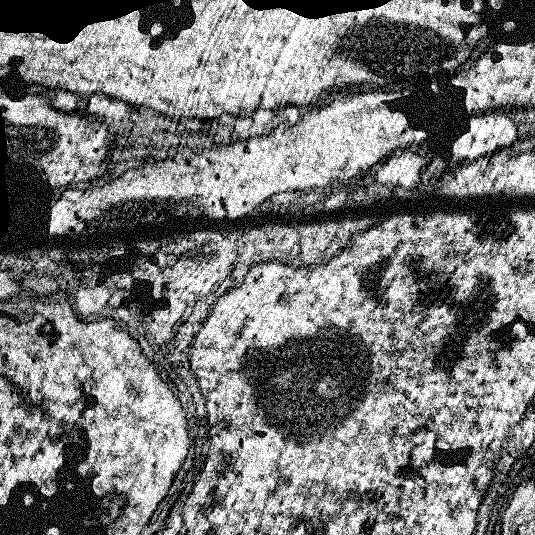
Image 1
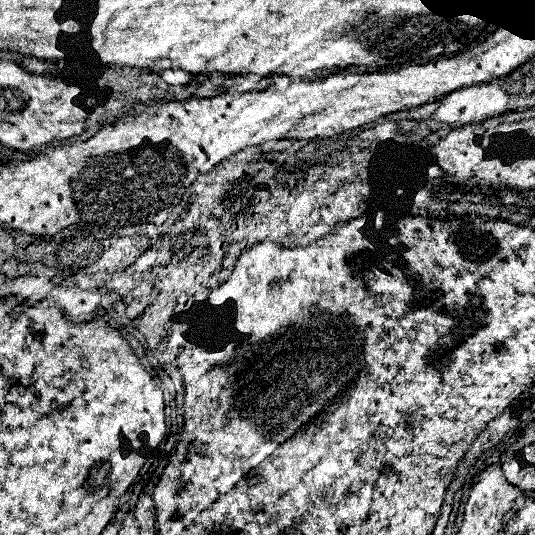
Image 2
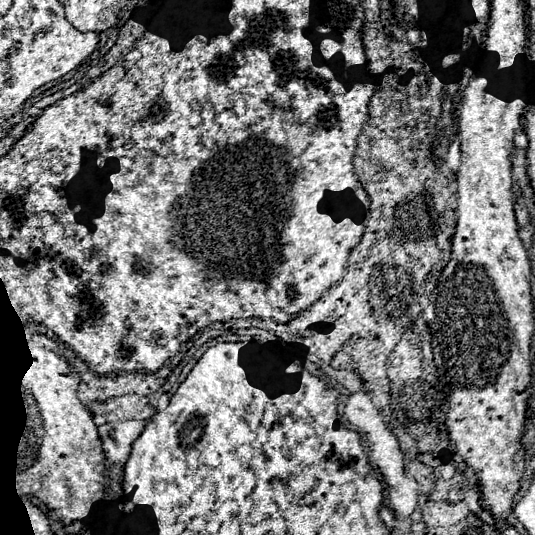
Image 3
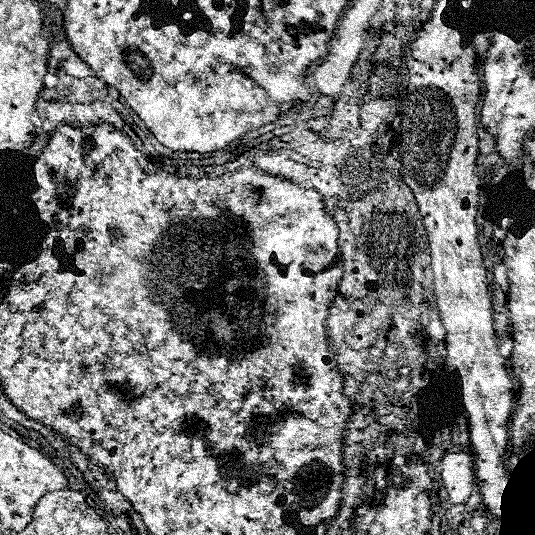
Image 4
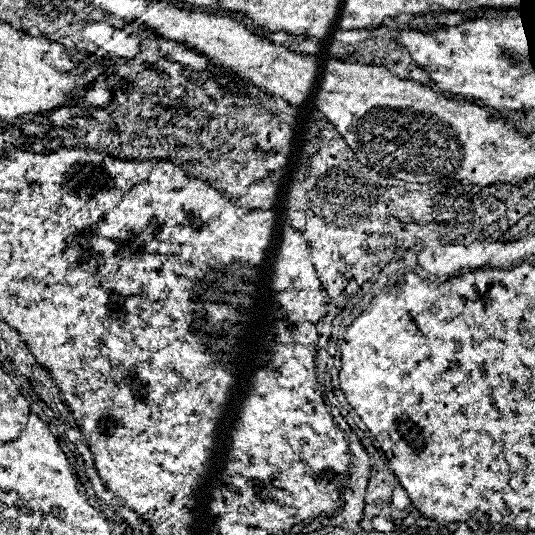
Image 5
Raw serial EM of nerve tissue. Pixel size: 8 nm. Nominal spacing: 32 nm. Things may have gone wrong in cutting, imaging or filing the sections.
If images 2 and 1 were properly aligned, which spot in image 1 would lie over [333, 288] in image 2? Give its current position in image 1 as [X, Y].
[342, 304]

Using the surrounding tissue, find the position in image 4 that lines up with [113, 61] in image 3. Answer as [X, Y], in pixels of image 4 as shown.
[80, 454]

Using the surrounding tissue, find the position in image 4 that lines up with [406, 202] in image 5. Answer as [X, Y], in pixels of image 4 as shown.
[375, 120]

